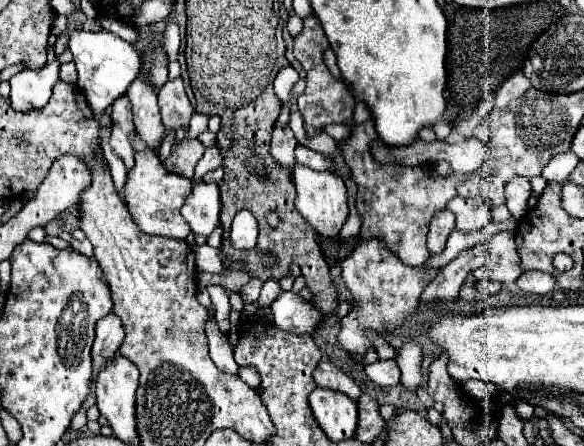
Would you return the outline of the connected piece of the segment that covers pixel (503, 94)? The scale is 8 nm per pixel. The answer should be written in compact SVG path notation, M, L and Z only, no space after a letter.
M515 72L511 78L507 78L501 88L497 90L497 96L495 96L495 108L505 108L511 100L523 96L527 92L527 88L531 88L531 82L525 78L523 72Z

